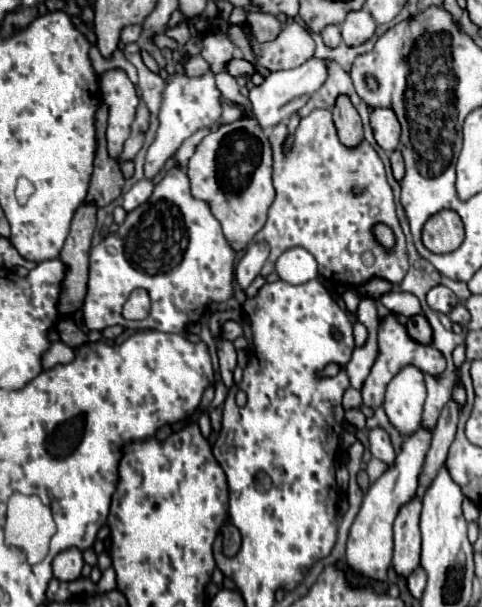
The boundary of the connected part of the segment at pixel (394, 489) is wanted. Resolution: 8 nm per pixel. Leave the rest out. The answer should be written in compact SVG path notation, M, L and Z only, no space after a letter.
M422 425L414 433L406 435L402 441L400 453L396 455L394 465L390 465L382 473L382 477L370 485L368 493L364 495L358 517L354 519L354 523L350 527L350 537L348 537L348 545L346 545L346 561L358 573L368 575L372 579L380 579L380 581L386 579L388 567L392 563L392 551L394 551L392 525L398 515L398 509L416 495L418 479L420 479L424 459L426 459L426 451L430 449L430 439L432 439L432 431L426 431L426 427L422 427Z

